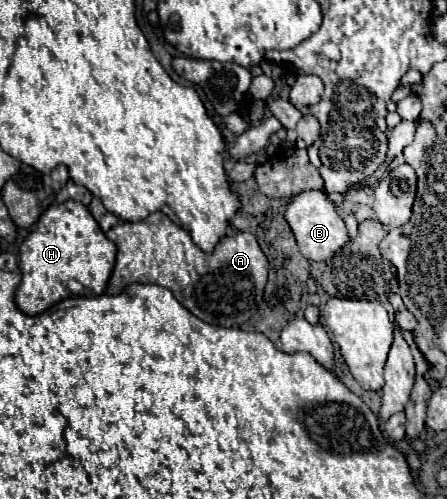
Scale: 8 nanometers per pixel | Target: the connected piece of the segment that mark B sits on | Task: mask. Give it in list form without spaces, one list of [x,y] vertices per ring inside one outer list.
[[[303,191],[299,195],[295,195],[287,209],[285,209],[285,219],[297,239],[299,251],[303,253],[303,257],[307,257],[309,261],[325,261],[331,259],[335,255],[335,251],[339,247],[343,247],[347,243],[347,229],[343,219],[337,215],[337,209],[333,205],[333,201],[327,197],[325,191]]]

